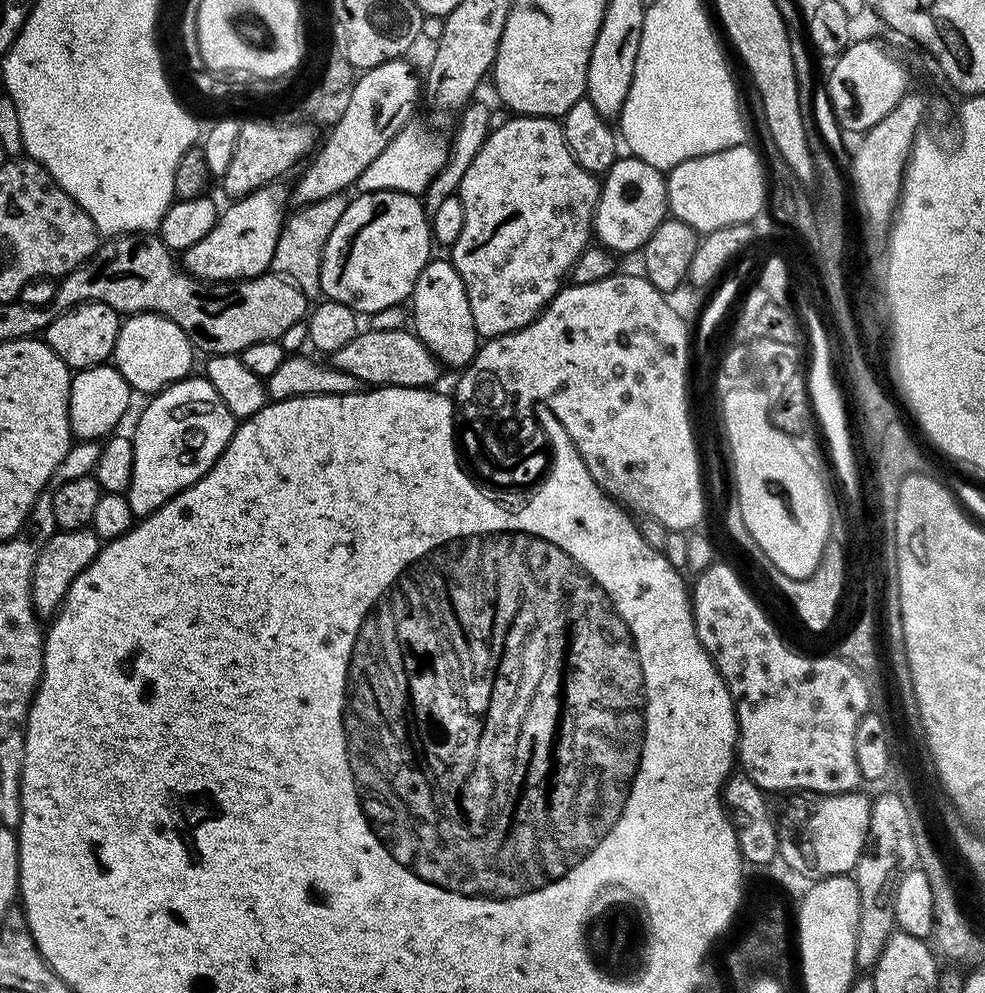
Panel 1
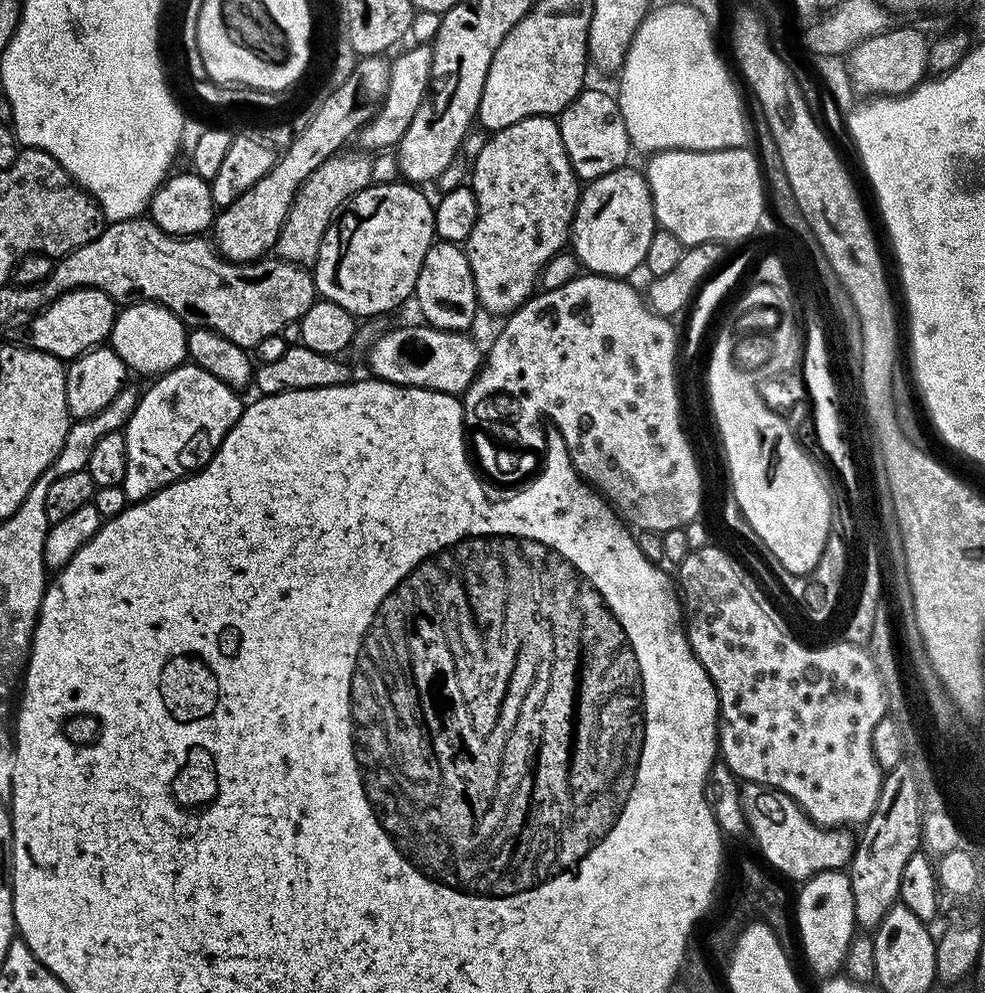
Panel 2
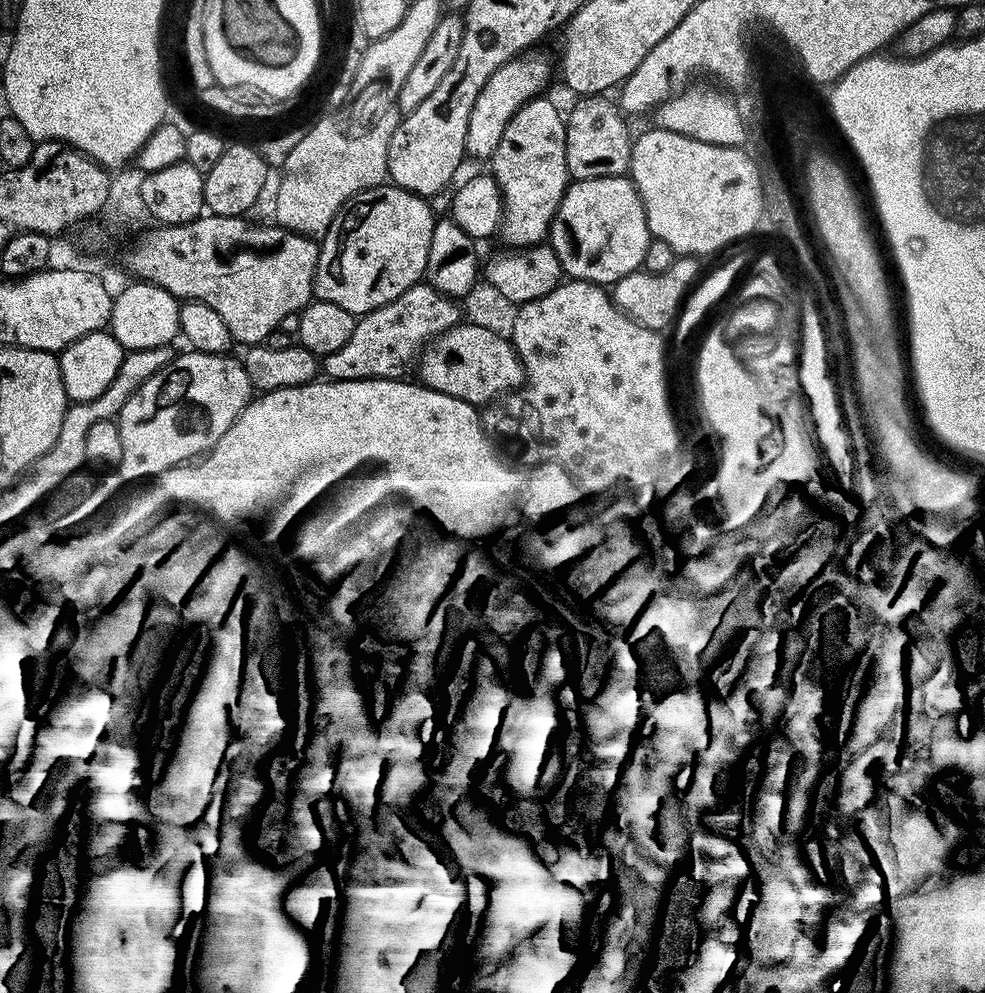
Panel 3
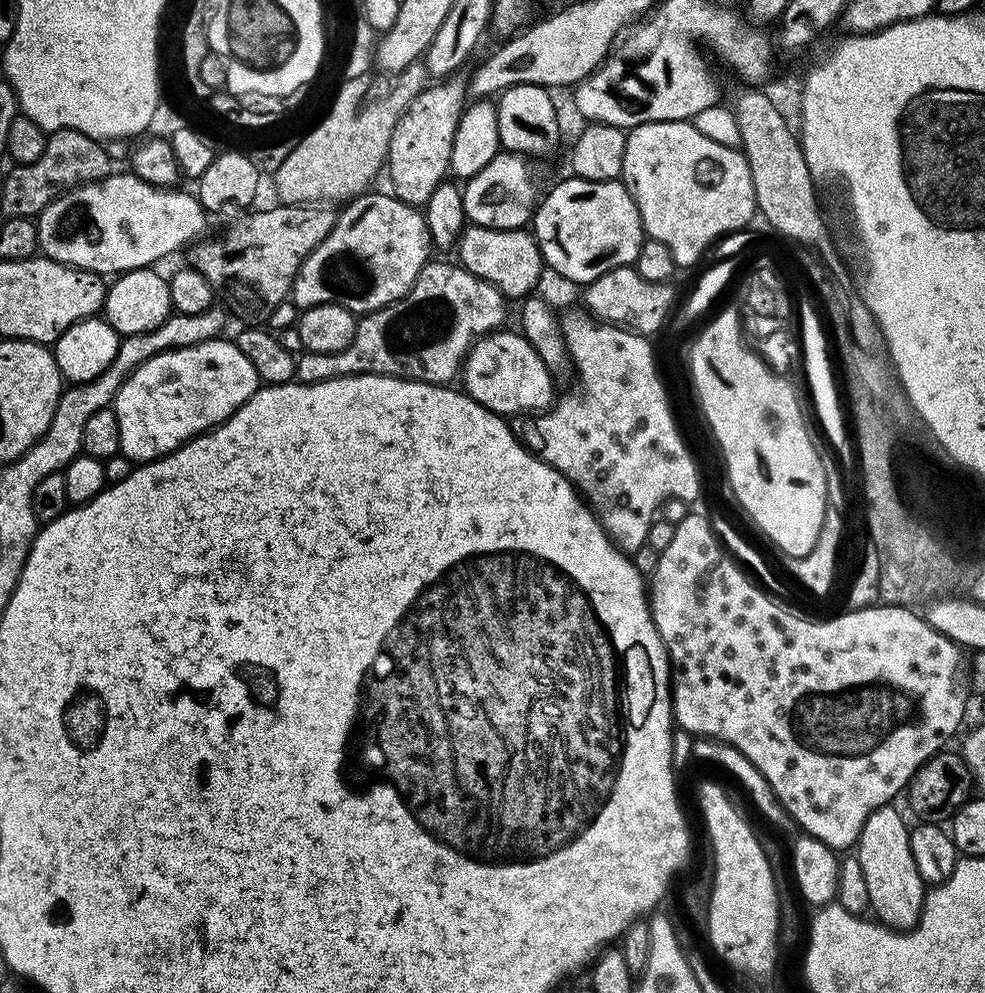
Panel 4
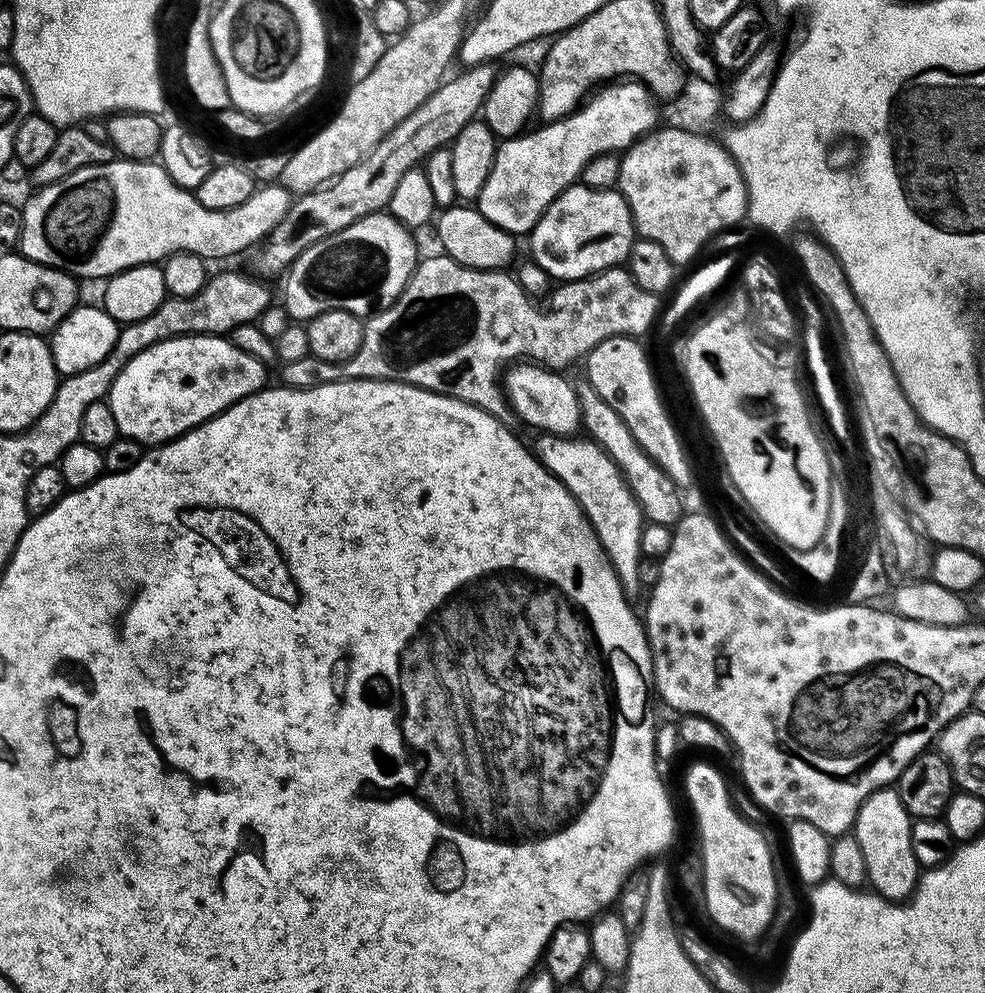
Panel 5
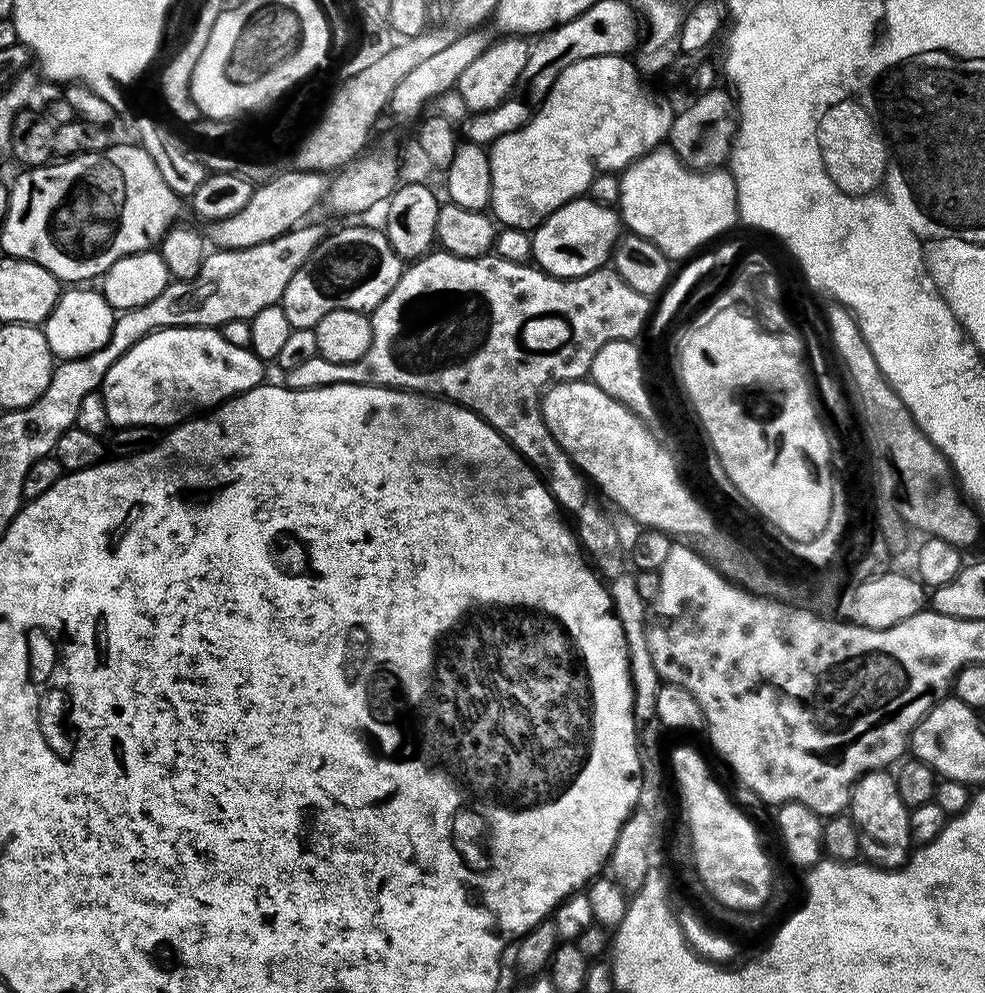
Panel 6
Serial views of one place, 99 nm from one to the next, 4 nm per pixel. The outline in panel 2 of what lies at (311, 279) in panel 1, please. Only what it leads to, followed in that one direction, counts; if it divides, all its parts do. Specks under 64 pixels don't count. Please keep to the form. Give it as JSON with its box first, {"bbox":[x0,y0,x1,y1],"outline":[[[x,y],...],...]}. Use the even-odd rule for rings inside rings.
{"bbox":[275,152,373,266],"outline":[[[358,152],[335,155],[322,164],[298,190],[294,202],[290,206],[290,214],[286,214],[286,222],[282,222],[282,230],[276,239],[275,255],[281,260],[289,260],[301,266],[315,265],[317,256],[324,241],[325,232],[336,215],[354,194],[367,188],[373,181],[371,157],[364,157]]]}

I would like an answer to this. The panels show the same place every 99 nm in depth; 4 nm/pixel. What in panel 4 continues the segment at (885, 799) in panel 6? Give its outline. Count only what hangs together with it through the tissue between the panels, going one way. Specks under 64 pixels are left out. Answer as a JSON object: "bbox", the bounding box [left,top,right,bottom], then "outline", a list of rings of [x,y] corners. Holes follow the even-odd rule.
{"bbox":[854,806,926,930],"outline":[[[885,806],[866,818],[866,826],[862,826],[862,834],[854,845],[854,855],[862,864],[866,878],[871,915],[885,928],[893,930],[913,928],[924,909],[926,885],[922,874],[918,874],[918,866],[914,866],[909,831],[910,824],[904,821],[896,806]]]}

